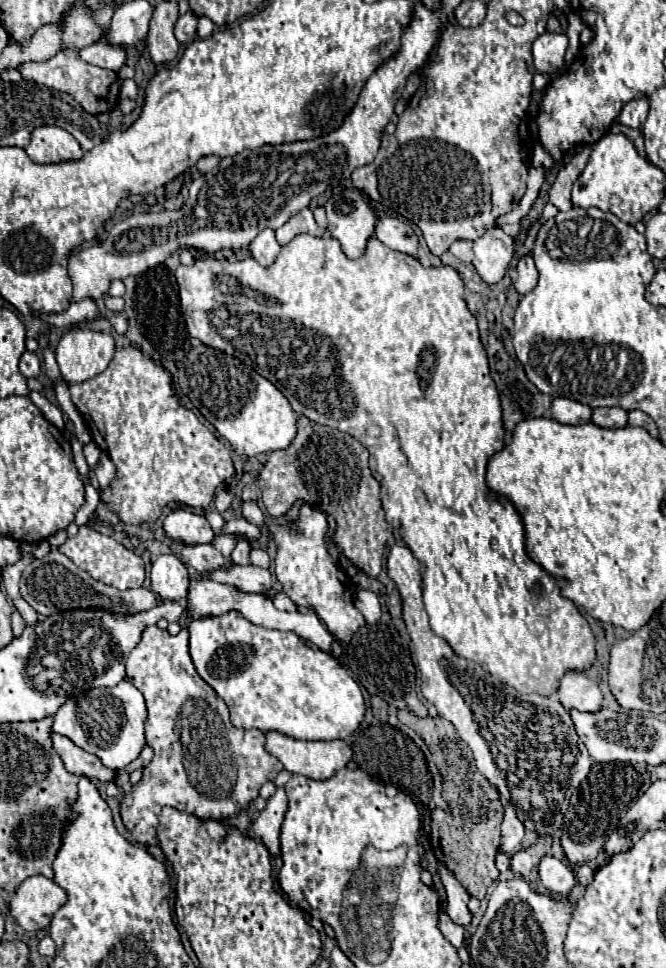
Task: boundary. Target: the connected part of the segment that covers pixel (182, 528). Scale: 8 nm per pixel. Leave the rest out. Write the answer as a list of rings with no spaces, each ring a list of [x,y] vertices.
[[[176,509],[164,519],[164,531],[170,539],[188,545],[206,545],[216,537],[204,515],[196,515],[184,509]]]

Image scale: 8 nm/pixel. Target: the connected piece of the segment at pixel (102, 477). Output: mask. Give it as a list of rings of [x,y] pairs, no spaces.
[[[104,453],[100,463],[98,463],[98,469],[96,469],[96,479],[100,483],[100,489],[104,489],[114,479],[114,475],[116,475],[116,467],[114,467],[114,463]]]

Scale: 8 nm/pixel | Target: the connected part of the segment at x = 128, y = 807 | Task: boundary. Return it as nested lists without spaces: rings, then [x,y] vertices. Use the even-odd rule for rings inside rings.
[[[150,625],[144,629],[140,643],[132,649],[130,657],[126,659],[126,671],[128,681],[140,689],[140,693],[146,699],[148,717],[146,717],[146,743],[154,749],[154,757],[150,765],[144,769],[142,779],[132,787],[128,795],[120,801],[120,815],[126,825],[126,829],[138,839],[138,843],[144,845],[156,845],[156,827],[154,821],[160,813],[160,807],[170,805],[180,811],[192,813],[200,819],[224,819],[236,815],[240,809],[246,809],[260,791],[260,785],[266,781],[274,781],[276,775],[282,771],[282,763],[272,757],[265,749],[265,734],[260,730],[238,730],[230,723],[230,712],[227,705],[216,695],[212,687],[208,687],[200,675],[196,673],[190,653],[188,653],[188,633],[186,627],[176,635],[168,635],[168,631],[158,629],[156,625]],[[196,713],[214,713],[204,715],[206,725],[200,729],[196,725]],[[224,737],[228,739],[228,751],[236,761],[236,783],[230,785],[230,773],[224,769]]]

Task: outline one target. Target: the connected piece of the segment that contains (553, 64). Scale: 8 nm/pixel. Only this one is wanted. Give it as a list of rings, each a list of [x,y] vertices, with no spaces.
[[[544,33],[534,41],[534,69],[536,73],[556,75],[568,67],[564,53],[568,47],[568,37],[560,33]]]

